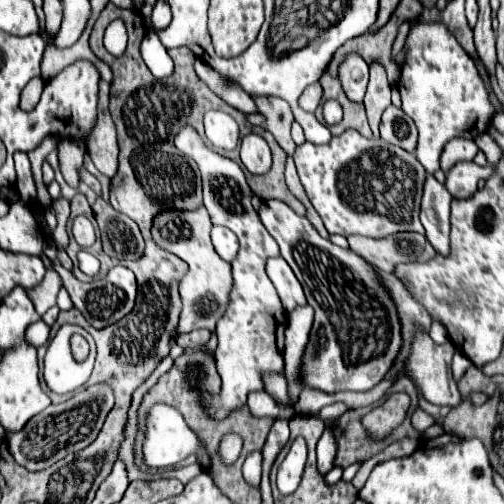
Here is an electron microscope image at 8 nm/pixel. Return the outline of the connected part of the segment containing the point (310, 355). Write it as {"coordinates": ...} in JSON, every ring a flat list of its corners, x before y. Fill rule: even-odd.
{"coordinates":[[266,200,260,204,258,216,266,230,272,234,280,248,282,258,290,264,292,272,300,280,306,298,312,300,314,306,314,326,310,332,310,342,304,352,304,386,318,388,324,392,338,392,338,390,370,390,378,382,386,378,392,370,400,350,402,350,402,326,398,318,396,302,392,300,392,292,384,286,380,274,376,272,370,262,362,260,350,248,340,248,330,240,322,238,318,230,310,224,308,218,298,216,286,202,282,200]]}

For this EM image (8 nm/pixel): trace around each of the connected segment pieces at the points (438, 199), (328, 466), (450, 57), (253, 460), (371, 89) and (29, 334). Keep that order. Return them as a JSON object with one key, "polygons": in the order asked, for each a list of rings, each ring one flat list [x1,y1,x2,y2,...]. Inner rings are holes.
{"polygons":[[[428,176,422,196,420,220,426,228,426,238,436,252,448,254,448,232,450,232,450,192,434,176]],[[324,430,320,442,318,442,318,470,320,474,326,474,332,470,336,460,336,436,332,430]],[[416,22,410,28,408,40,406,40,406,64,402,68,400,76,400,94,402,94,402,110,414,120,418,128,418,146,416,146,416,158,420,164,426,168,426,172,434,174,440,168,440,154,446,142,452,138,468,138,474,140,480,134,488,132,490,122,496,112,502,112,502,106,496,106,490,102,488,90,484,86,482,76,478,74,478,68,474,60,468,56,468,52,458,44,458,40,446,30,444,24,440,22]],[[250,452,250,456,246,458,246,462,244,462,244,466,242,466,244,480,246,480,250,486,254,486,254,488,260,486,260,478,262,478,260,462,262,462,260,452]],[[370,66,370,84,367,86,366,94,363,99,368,123,374,136,379,136,379,124,384,108,390,106,390,82,386,80,384,68,382,66]],[[44,320,34,322,34,324,26,330,26,340,28,340,30,344,34,344,36,348,42,346,42,344,48,340,48,336,50,336,50,326,48,326]]]}

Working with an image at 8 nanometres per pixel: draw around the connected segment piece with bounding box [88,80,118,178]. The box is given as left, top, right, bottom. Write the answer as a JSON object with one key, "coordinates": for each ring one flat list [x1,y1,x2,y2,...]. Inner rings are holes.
{"coordinates":[[106,80,100,82,100,102,98,102,98,124,92,130,88,140,88,152,96,168,112,178,118,170,118,144,116,144,116,126,106,106,109,102,110,84]]}

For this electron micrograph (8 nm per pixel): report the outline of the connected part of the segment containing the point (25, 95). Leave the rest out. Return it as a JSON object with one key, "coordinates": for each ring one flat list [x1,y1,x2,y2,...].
{"coordinates":[[34,78,32,82,26,84,24,90,22,90,22,100,20,100,20,108,22,110,34,110,40,100,40,94,43,91,44,80,48,79]]}

